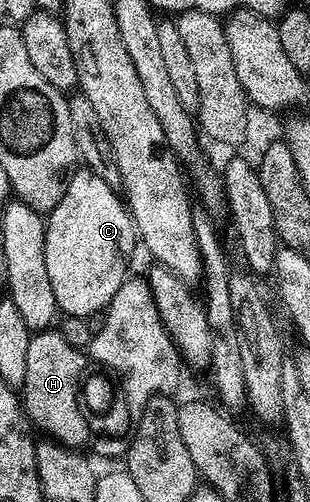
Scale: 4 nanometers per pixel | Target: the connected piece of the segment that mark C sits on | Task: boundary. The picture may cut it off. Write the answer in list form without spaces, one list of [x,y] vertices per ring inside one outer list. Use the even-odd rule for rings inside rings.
[[[77,168],[69,175],[65,184],[65,195],[53,210],[48,211],[45,224],[45,259],[47,276],[51,279],[51,288],[55,292],[57,309],[70,318],[90,319],[100,315],[124,284],[129,270],[129,257],[133,249],[139,246],[137,225],[129,213],[128,205],[114,187],[107,184],[97,173],[88,168]]]

